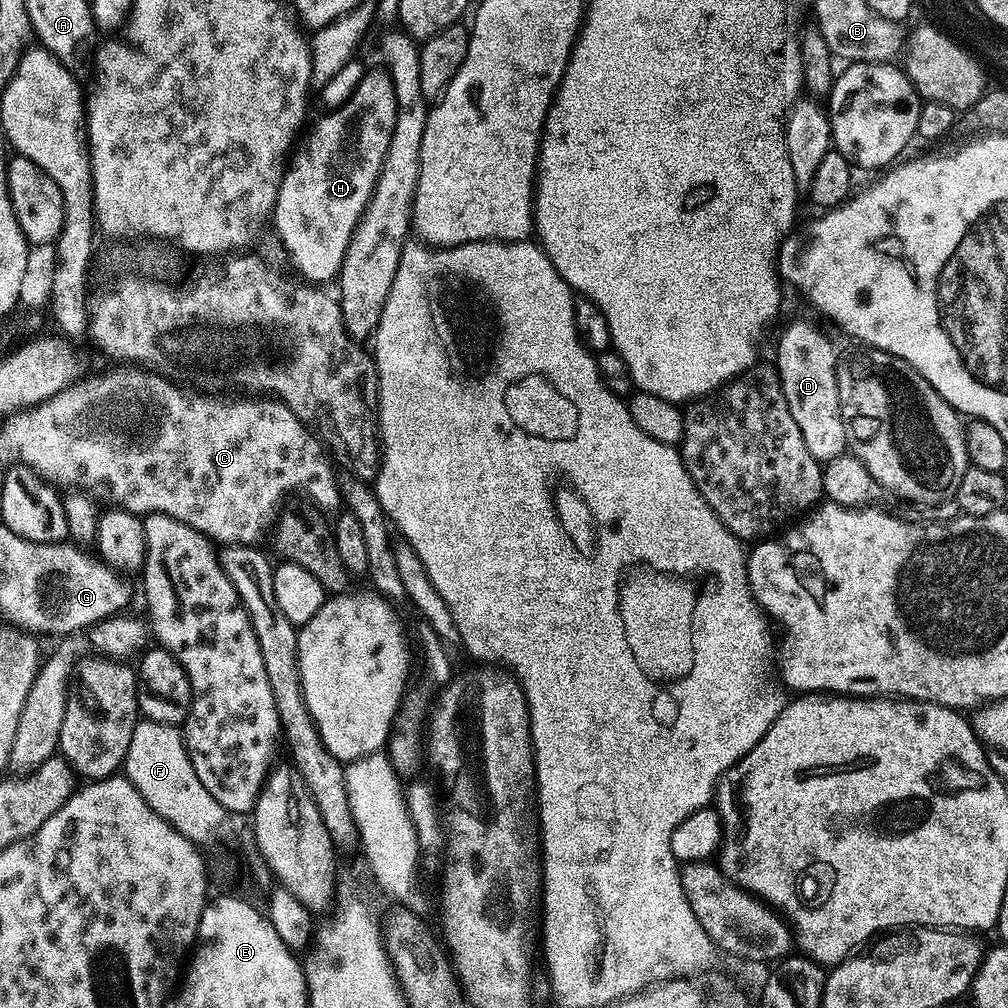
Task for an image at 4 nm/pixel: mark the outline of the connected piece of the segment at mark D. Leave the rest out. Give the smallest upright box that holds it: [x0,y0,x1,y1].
[774,320,848,462]

